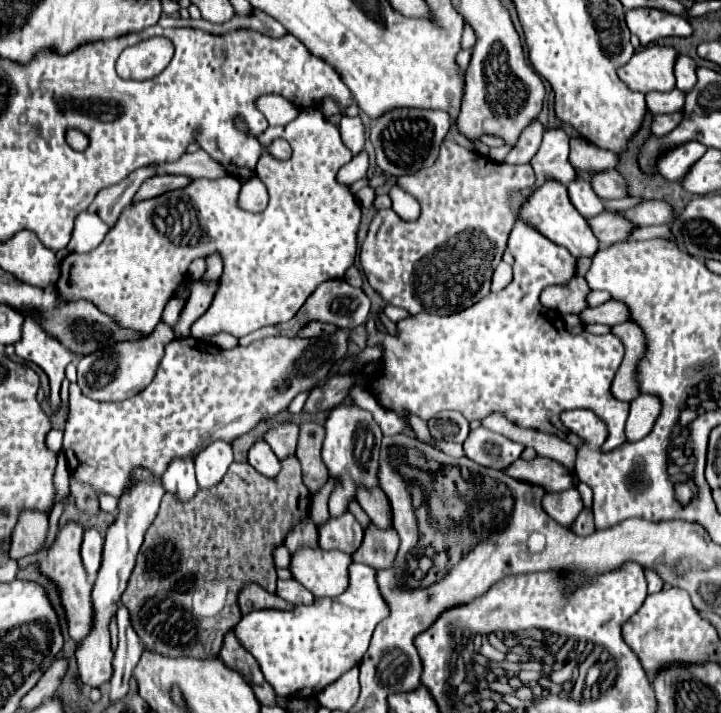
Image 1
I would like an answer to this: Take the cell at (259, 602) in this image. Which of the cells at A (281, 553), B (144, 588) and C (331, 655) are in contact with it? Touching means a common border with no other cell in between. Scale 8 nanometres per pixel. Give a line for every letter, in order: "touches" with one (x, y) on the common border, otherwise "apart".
A: apart
B: touches (242, 589)
C: touches (269, 608)

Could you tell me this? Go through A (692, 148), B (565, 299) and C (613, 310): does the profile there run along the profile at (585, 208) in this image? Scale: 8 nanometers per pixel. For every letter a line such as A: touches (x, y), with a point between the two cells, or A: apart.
A: apart
B: apart
C: apart

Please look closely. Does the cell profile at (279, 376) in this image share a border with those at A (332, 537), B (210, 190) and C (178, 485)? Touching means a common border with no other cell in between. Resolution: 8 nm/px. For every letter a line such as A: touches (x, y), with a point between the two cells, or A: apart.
A: apart
B: touches (196, 338)
C: touches (175, 458)

